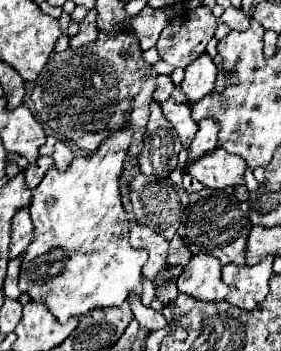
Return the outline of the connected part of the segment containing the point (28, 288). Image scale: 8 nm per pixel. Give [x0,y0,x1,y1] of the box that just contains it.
[20,112,148,322]

